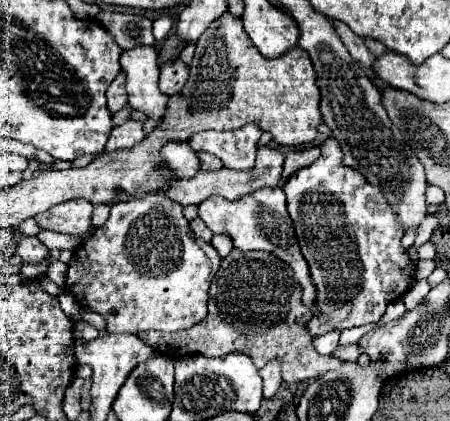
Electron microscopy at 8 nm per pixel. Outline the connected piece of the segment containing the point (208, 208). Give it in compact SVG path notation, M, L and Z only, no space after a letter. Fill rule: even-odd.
M264 188L264 190L256 190L240 200L226 200L222 196L210 196L208 200L204 200L199 205L200 218L206 222L206 226L214 232L214 234L226 234L232 238L234 248L238 250L264 250L264 252L272 252L276 254L280 260L284 260L286 264L290 264L290 268L294 270L296 280L302 284L304 288L304 304L314 310L314 296L316 296L316 288L308 276L308 264L300 254L300 246L294 234L294 222L288 216L286 210L286 194L282 188Z

